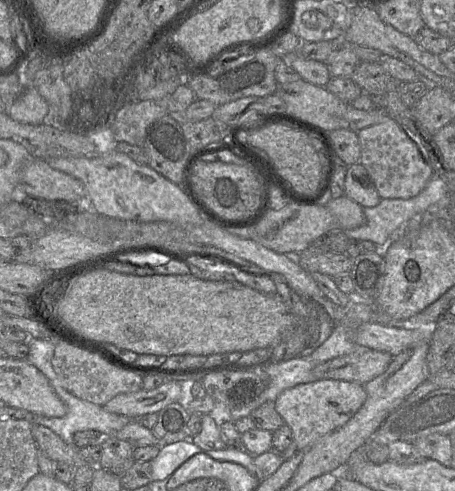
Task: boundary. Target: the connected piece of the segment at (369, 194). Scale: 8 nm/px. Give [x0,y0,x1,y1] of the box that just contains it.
[345,163,382,207]

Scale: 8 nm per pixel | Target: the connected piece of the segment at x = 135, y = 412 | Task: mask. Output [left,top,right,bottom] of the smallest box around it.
[102,380,194,419]

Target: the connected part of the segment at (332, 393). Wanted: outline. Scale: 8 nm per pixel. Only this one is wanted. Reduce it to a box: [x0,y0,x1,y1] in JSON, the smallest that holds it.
[274,379,366,450]

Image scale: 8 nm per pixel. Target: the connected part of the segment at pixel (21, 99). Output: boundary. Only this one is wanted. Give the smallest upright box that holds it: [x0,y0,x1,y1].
[6,86,49,125]

